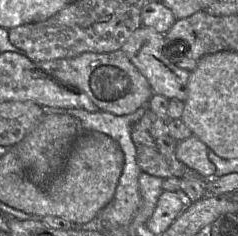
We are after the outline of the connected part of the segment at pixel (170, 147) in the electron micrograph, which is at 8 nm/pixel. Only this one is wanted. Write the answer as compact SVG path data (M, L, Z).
M147 109L139 121L133 126L131 138L136 147L136 159L139 168L144 173L161 177L162 179L169 177L186 178L206 184L210 178L202 176L177 159L175 149L178 141L169 134L166 123L151 109Z

